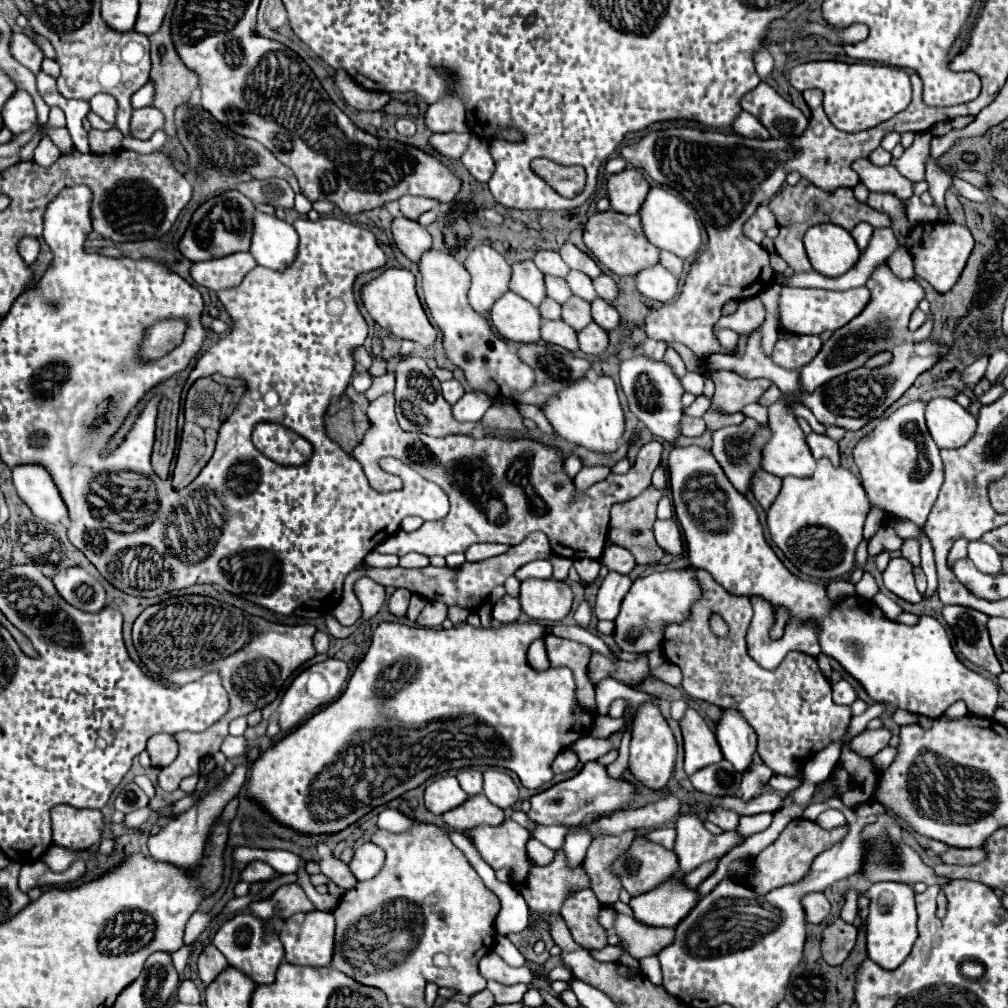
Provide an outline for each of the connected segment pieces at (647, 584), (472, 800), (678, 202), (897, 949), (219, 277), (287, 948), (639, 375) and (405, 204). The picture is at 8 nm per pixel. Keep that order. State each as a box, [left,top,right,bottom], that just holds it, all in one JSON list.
[[614,568,700,652],[442,794,504,830],[638,185,702,258],[866,882,918,970],[190,252,256,292],[280,910,334,966],[620,356,682,446],[398,196,440,220]]

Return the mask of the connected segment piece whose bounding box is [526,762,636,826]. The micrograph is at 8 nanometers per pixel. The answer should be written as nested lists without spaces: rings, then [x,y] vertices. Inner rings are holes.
[[[588,762],[580,774],[576,774],[570,780],[564,780],[560,784],[554,784],[552,788],[534,794],[530,798],[530,812],[526,814],[530,818],[530,822],[534,824],[564,824],[564,826],[578,826],[582,822],[582,818],[586,814],[604,814],[604,812],[614,812],[624,808],[630,798],[634,796],[636,788],[624,780],[612,780],[606,774],[606,768],[596,764],[596,762]]]

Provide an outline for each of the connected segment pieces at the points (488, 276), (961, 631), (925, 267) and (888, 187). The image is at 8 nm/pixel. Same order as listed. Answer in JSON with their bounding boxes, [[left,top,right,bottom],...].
[[464,244,510,314],[942,606,1000,674],[904,222,974,292],[852,160,914,201]]

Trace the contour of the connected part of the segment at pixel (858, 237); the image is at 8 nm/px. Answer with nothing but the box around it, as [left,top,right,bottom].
[850,222,872,252]

